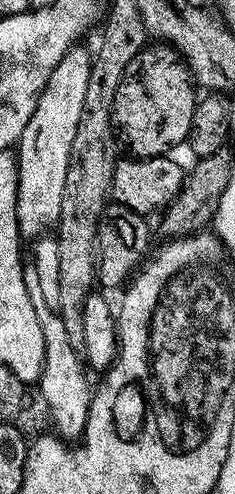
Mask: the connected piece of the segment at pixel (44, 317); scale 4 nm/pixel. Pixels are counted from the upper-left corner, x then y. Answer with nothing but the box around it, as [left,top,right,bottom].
[37,308,93,440]

